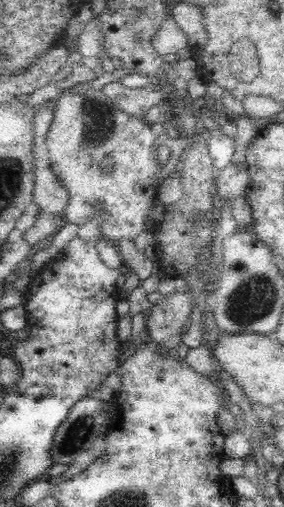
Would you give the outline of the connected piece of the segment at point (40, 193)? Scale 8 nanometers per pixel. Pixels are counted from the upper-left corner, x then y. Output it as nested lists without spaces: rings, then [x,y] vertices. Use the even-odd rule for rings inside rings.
[[[41,160],[36,165],[35,190],[33,190],[33,202],[31,213],[36,210],[62,214],[69,203],[69,193],[63,187],[61,179],[55,176],[49,162]]]

